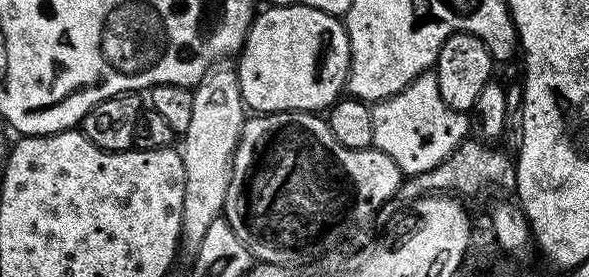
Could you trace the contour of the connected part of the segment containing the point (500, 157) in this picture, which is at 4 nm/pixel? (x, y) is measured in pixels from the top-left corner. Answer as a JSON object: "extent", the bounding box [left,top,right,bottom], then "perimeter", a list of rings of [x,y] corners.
{"extent":[400,138,517,198],"perimeter":[[[467,138],[439,166],[427,170],[423,174],[405,176],[401,181],[400,191],[406,192],[409,198],[420,198],[430,194],[462,194],[461,192],[477,192],[488,184],[497,188],[517,187],[517,165],[508,151],[497,146],[490,146],[484,139]]]}

